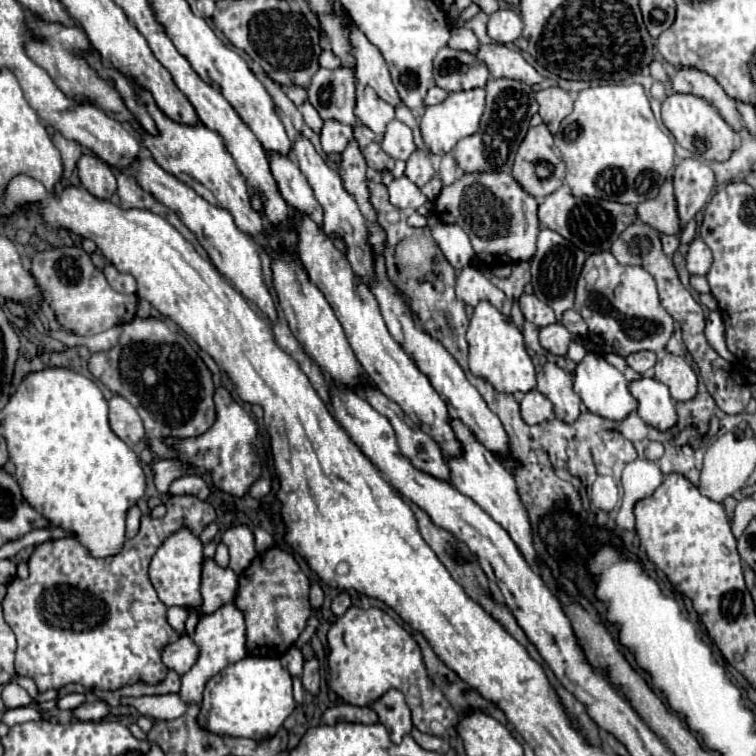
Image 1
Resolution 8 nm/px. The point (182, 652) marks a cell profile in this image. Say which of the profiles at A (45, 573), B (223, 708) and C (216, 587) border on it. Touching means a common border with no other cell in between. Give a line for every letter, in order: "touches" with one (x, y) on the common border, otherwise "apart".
A: touches (163, 662)
B: apart
C: apart

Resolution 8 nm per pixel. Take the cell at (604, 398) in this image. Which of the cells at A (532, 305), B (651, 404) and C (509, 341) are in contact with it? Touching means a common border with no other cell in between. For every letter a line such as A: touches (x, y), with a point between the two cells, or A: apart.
A: apart
B: touches (633, 396)
C: apart

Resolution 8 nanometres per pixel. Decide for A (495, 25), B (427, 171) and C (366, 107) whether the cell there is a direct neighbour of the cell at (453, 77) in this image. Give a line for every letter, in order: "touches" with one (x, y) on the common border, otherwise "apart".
A: apart
B: apart
C: apart

